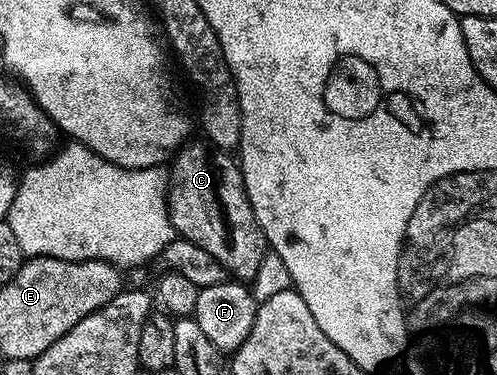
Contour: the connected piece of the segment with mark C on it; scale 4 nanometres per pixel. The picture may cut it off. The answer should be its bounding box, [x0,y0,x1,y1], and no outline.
[167,138,267,282]

